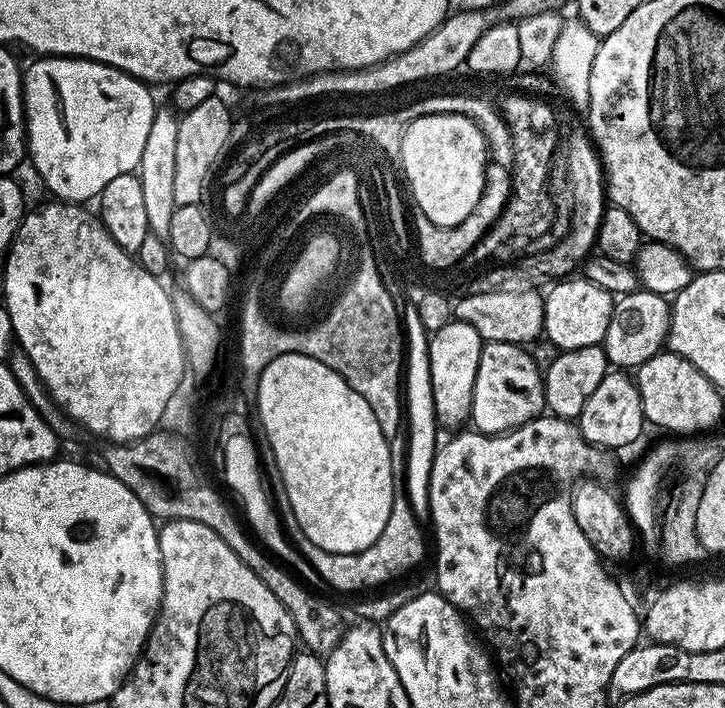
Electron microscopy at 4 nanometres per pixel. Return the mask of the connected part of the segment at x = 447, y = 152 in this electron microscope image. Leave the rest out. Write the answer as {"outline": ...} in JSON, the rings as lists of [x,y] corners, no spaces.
{"outline":[[[430,114],[428,117],[416,118],[404,128],[400,140],[402,162],[399,167],[408,179],[408,188],[420,207],[420,212],[429,224],[437,224],[443,228],[458,226],[470,216],[470,210],[478,206],[478,198],[482,198],[484,175],[490,163],[490,147],[484,136],[484,129],[462,114]]]}

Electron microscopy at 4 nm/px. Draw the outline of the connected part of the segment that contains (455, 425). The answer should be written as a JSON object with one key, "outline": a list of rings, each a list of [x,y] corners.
{"outline":[[[453,318],[442,330],[431,333],[428,341],[430,378],[433,380],[434,410],[437,421],[448,430],[456,430],[469,423],[472,414],[472,395],[474,394],[474,378],[478,374],[478,358],[482,354],[485,341],[481,340],[478,330],[466,322]]]}

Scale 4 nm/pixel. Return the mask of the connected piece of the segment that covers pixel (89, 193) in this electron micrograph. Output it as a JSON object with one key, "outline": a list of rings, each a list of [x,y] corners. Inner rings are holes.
{"outline":[[[41,56],[33,61],[23,69],[27,159],[30,164],[32,160],[41,182],[57,196],[57,201],[68,204],[95,201],[118,174],[135,172],[142,162],[142,149],[146,147],[150,122],[154,122],[158,107],[158,101],[152,97],[153,89],[114,66],[83,60],[80,56]]]}

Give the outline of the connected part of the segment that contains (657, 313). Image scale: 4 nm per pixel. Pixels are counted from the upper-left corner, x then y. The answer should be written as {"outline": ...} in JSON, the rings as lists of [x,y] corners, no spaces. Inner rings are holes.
{"outline":[[[643,290],[621,295],[613,303],[610,326],[606,326],[602,345],[609,365],[616,370],[635,370],[642,366],[642,362],[665,351],[671,317],[672,306],[665,297]]]}

